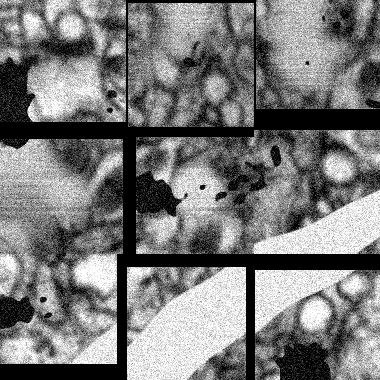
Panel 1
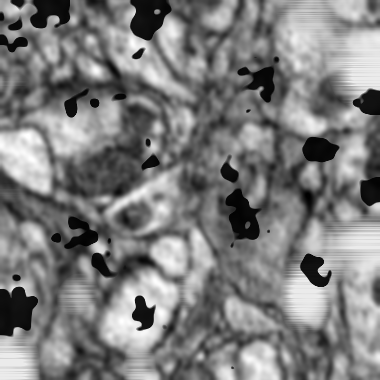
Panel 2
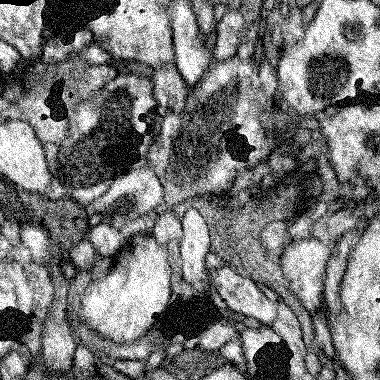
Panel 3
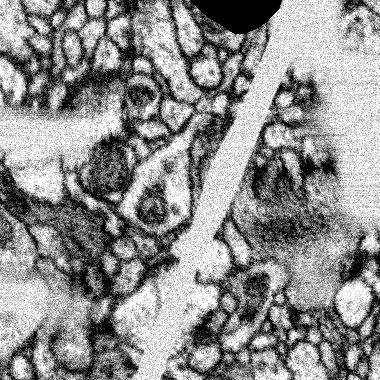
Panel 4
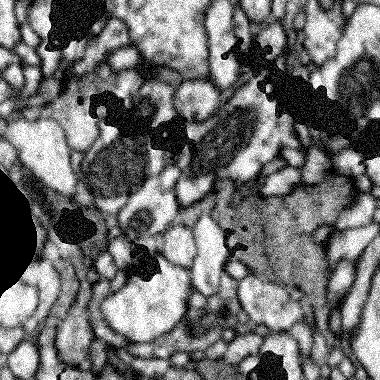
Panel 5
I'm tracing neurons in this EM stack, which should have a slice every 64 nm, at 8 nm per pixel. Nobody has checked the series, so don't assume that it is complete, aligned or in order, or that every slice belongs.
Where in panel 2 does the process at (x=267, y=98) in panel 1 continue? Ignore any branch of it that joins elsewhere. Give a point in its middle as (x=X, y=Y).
(x=295, y=152)

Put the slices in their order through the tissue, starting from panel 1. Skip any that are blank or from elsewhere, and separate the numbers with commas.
1, 4, 2, 5, 3

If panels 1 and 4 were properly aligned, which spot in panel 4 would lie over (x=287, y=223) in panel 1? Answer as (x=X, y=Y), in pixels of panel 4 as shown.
(x=352, y=267)

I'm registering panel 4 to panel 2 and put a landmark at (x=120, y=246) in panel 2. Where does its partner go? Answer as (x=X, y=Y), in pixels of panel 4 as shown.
(x=144, y=246)

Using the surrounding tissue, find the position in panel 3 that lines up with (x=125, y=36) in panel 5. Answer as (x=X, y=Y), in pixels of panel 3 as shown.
(x=88, y=35)

